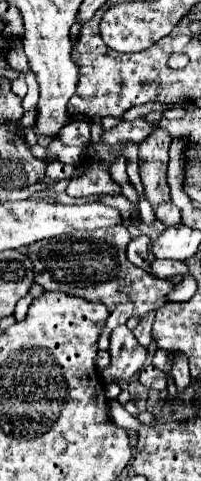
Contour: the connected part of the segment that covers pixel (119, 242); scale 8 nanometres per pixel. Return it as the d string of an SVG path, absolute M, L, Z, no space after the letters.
M115 195L115 197L99 197L101 203L117 207L121 213L123 223L107 227L107 229L93 229L93 231L75 231L63 237L55 237L55 239L47 239L47 241L37 241L33 245L27 247L27 257L33 263L33 273L35 273L35 283L41 285L45 291L61 291L65 295L73 295L73 297L81 297L87 301L101 301L105 303L105 307L109 309L109 323L105 325L105 335L101 335L99 339L99 349L107 349L109 347L109 335L117 325L127 323L129 317L139 317L143 319L147 313L161 309L167 303L167 295L175 289L175 283L169 279L157 279L151 277L147 271L139 269L137 265L133 265L125 251L127 245L131 241L129 235L129 225L133 225L133 211L131 211L131 201L125 195Z

